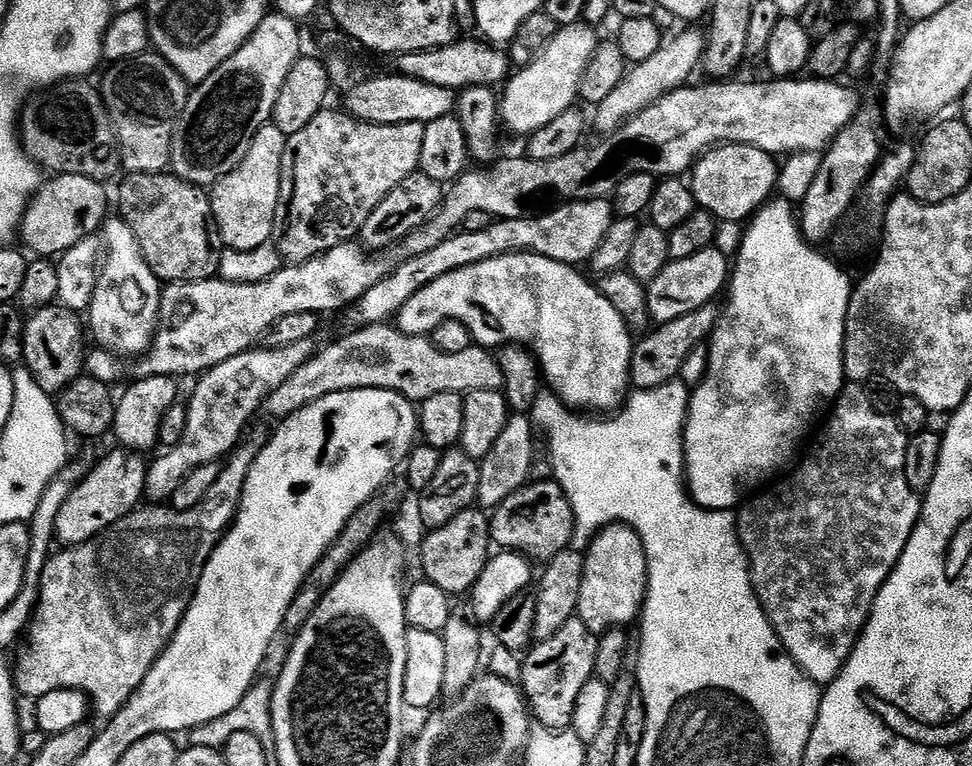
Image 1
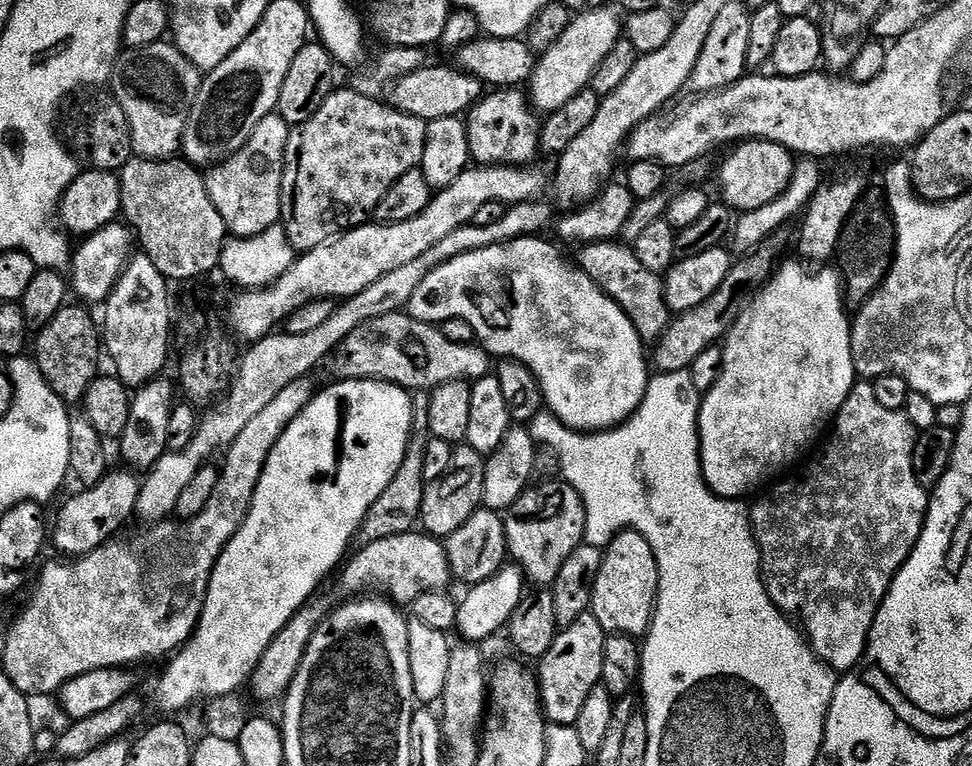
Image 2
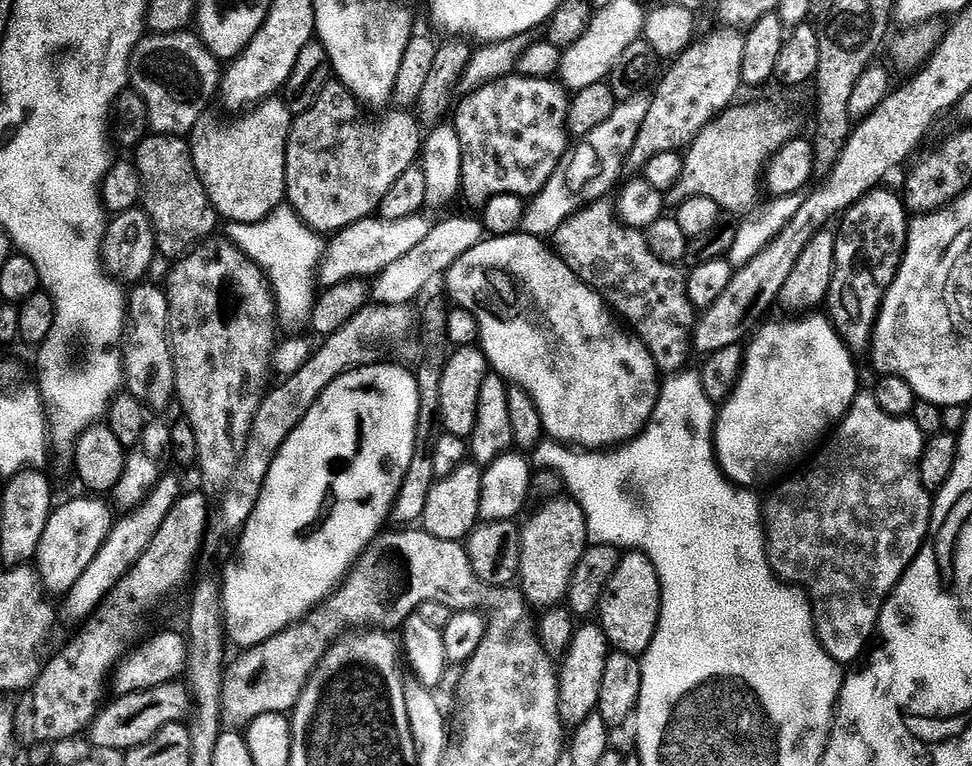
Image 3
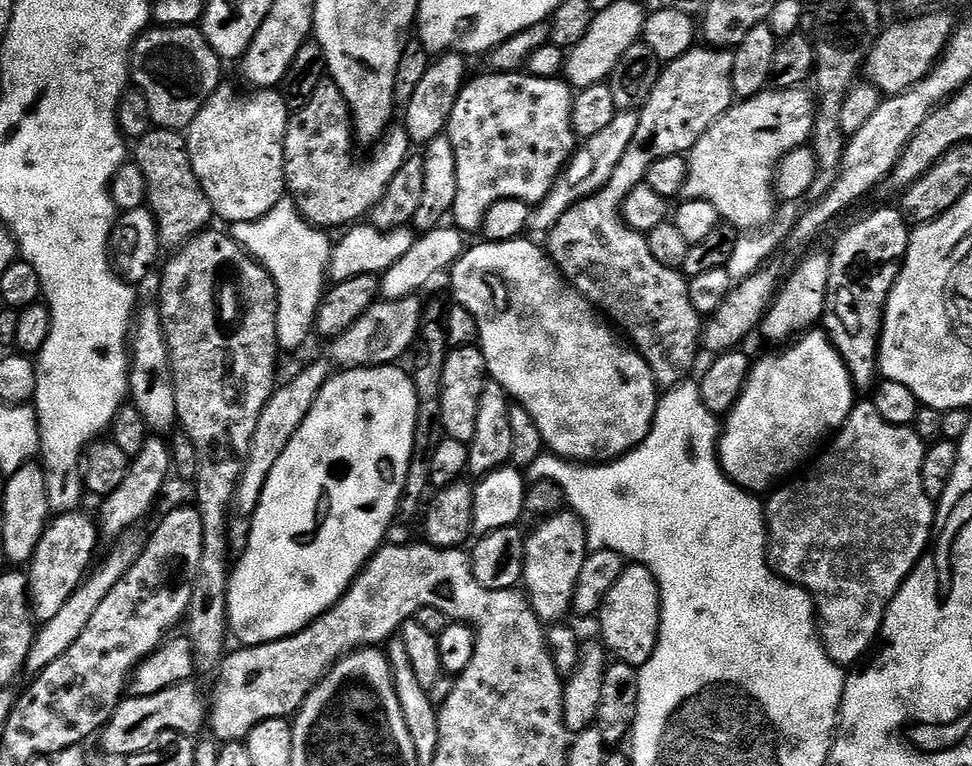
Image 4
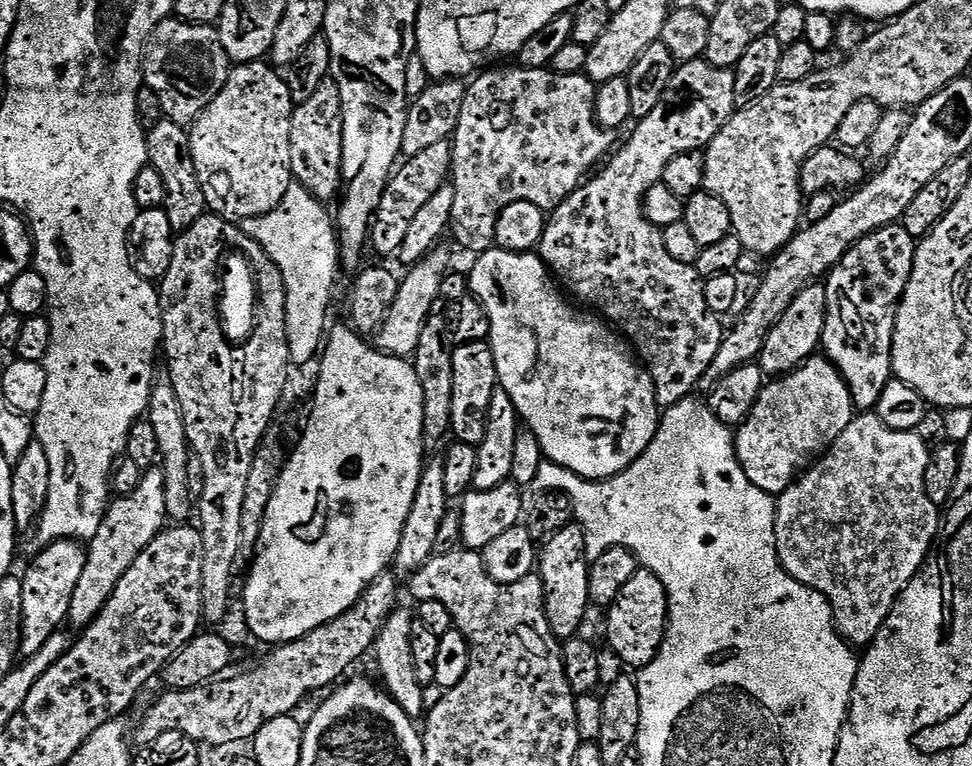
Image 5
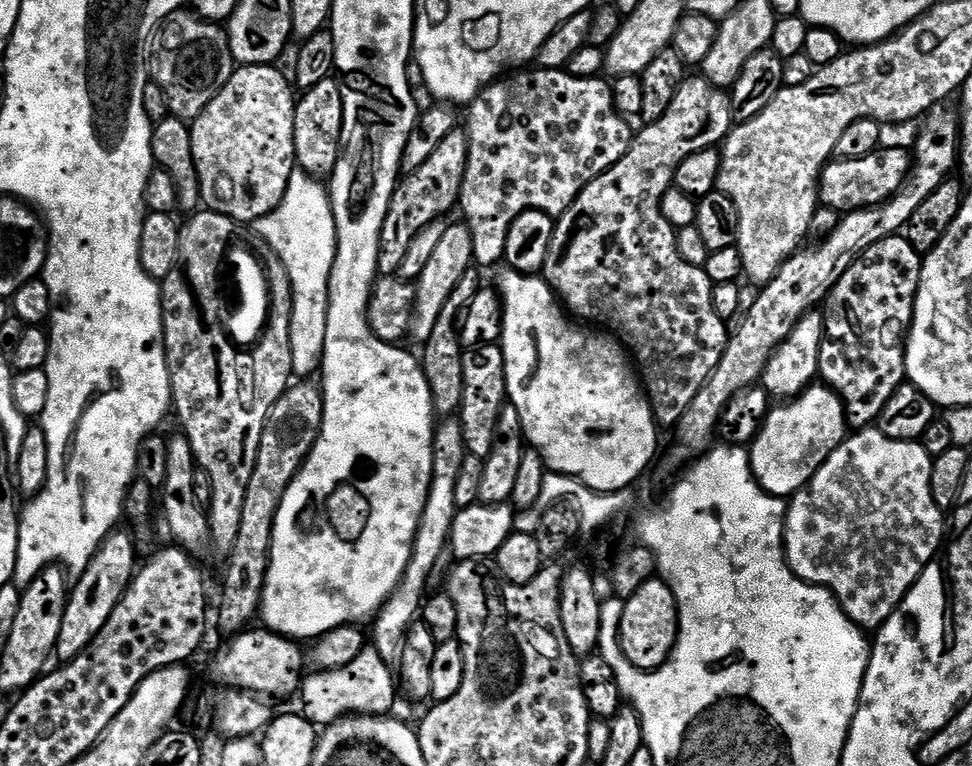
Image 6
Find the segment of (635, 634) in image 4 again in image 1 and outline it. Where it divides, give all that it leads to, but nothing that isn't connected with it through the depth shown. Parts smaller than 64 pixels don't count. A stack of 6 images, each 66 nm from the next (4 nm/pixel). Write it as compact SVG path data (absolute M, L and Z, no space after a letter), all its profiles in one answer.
M628 522L605 524L587 545L580 597L602 619L609 620L609 625L628 626L635 616L637 619L643 613L648 598L649 569L648 551L637 529Z

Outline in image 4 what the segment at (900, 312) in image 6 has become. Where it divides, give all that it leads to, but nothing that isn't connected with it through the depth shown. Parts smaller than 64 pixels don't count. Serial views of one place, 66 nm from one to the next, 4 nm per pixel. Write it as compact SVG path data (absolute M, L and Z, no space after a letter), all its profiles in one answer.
M899 207L876 208L866 213L857 224L850 225L837 238L836 249L831 249L828 297L822 328L839 349L857 389L871 389L877 383L884 308L888 305L896 279L900 277L904 259L908 257L909 239L910 224Z

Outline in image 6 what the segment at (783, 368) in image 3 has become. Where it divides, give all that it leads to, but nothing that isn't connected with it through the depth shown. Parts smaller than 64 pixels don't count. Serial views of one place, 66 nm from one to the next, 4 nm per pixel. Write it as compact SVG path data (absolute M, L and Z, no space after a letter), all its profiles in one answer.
M808 386L795 399L781 403L778 408L760 424L756 437L750 444L752 460L750 459L750 471L757 484L770 496L777 498L791 498L799 488L812 480L812 475L830 458L830 454L846 438L846 417L844 415L844 400L833 389L827 386Z

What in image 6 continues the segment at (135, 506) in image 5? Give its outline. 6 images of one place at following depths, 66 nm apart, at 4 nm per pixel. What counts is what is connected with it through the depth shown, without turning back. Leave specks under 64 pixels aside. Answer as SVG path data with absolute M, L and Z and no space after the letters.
M114 530L104 539L92 561L75 577L76 585L71 585L68 601L64 603L62 626L53 648L55 655L73 656L84 652L109 620L114 606L118 606L118 602L132 582L132 577L136 575L138 571L138 563L136 564L134 558L136 550L132 546L131 538L120 531Z

